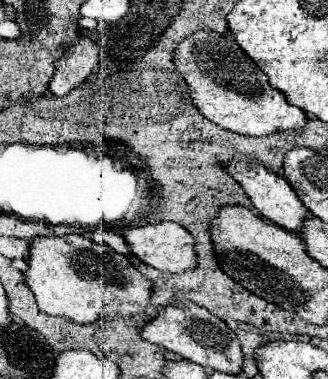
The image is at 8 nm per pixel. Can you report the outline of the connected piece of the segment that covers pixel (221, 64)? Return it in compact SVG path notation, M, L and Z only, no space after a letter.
M195 31L177 45L175 53L175 69L189 85L195 107L215 125L251 137L305 127L305 113L299 107L289 105L285 95L269 85L267 75L249 59L245 51L241 51L229 33L219 35L215 31Z

